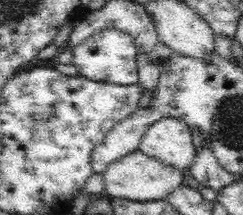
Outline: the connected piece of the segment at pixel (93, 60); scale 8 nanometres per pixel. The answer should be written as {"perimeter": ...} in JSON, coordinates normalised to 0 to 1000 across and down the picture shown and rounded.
{"perimeter":[[[436,135],[383,158],[362,186],[296,228],[296,298],[325,353],[374,377],[440,381],[473,395],[568,386],[568,228],[543,163],[486,135]]]}

